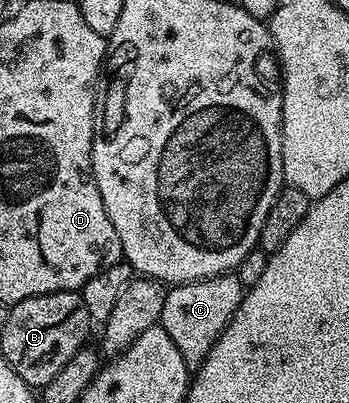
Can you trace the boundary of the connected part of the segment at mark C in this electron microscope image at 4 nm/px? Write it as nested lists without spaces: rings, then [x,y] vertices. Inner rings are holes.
[[[238,275],[214,276],[208,280],[194,280],[188,284],[177,284],[166,289],[159,315],[158,327],[173,338],[173,346],[181,350],[181,358],[189,366],[203,363],[209,350],[219,340],[225,326],[233,318],[237,306],[243,300],[243,283]]]

